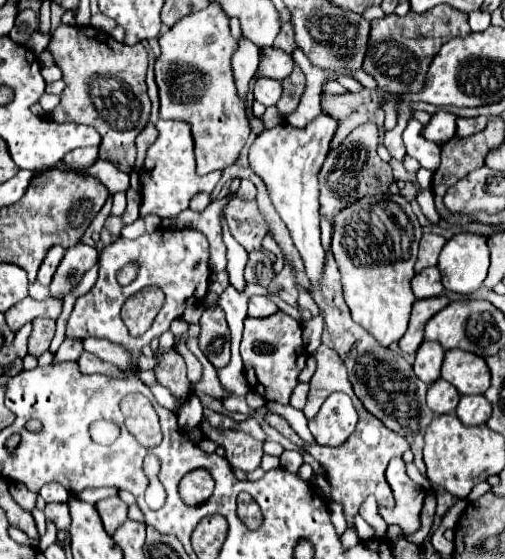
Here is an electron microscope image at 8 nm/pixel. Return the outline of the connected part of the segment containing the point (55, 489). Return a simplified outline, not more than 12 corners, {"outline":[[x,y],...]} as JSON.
{"outline":[[59,483],[43,485],[39,495],[47,503],[65,503],[71,497]]}

